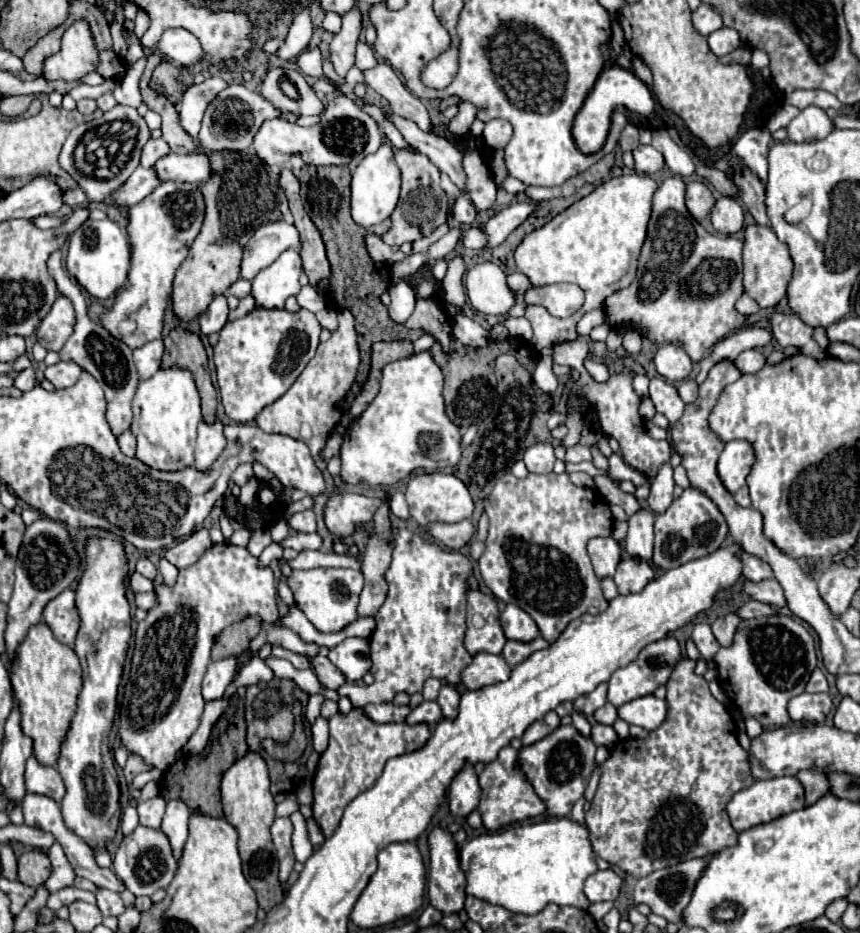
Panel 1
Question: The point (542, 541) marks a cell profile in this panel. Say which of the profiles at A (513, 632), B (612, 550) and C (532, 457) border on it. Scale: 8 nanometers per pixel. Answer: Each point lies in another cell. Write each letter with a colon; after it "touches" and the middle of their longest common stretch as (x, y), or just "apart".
A: touches (529, 615)
B: touches (590, 557)
C: touches (541, 473)

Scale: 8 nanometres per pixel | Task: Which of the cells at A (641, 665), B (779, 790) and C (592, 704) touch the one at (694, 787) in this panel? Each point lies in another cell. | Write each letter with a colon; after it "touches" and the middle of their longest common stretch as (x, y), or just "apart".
A: touches (673, 670)
B: touches (729, 802)
C: apart

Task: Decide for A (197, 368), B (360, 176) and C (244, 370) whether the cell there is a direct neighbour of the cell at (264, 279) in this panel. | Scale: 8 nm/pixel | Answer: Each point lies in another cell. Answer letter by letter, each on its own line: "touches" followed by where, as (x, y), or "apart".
A: apart
B: apart
C: touches (270, 308)

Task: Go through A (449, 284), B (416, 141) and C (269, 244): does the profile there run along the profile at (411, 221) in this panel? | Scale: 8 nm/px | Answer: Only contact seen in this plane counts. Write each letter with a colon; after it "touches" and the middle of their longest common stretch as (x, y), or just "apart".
A: apart
B: touches (428, 158)
C: apart

